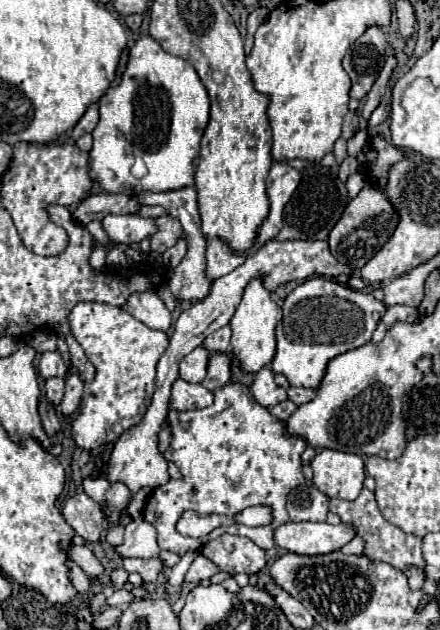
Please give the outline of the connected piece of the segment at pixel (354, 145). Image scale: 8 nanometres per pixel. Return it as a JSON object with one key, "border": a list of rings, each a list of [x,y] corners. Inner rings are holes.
{"border":[[[363,123],[361,125],[361,129],[347,141],[347,149],[349,149],[349,155],[351,157],[357,157],[359,153],[361,153],[361,149],[365,147],[365,143],[367,143],[367,139],[369,139],[369,133],[367,133],[367,125]]]}

